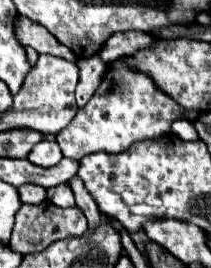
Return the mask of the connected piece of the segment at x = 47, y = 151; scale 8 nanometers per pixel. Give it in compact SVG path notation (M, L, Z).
M45 138L41 142L37 142L33 146L33 150L29 152L27 160L41 166L41 168L49 168L49 166L55 166L59 160L63 158L61 150L59 150L59 144L53 140L53 138Z

